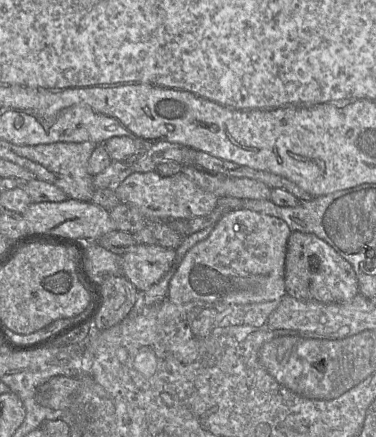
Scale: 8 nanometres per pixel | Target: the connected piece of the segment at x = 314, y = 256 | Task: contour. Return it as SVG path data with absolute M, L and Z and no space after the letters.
M292 231L288 238L285 286L287 294L293 298L325 304L346 302L360 293L352 265L324 240L300 231Z

